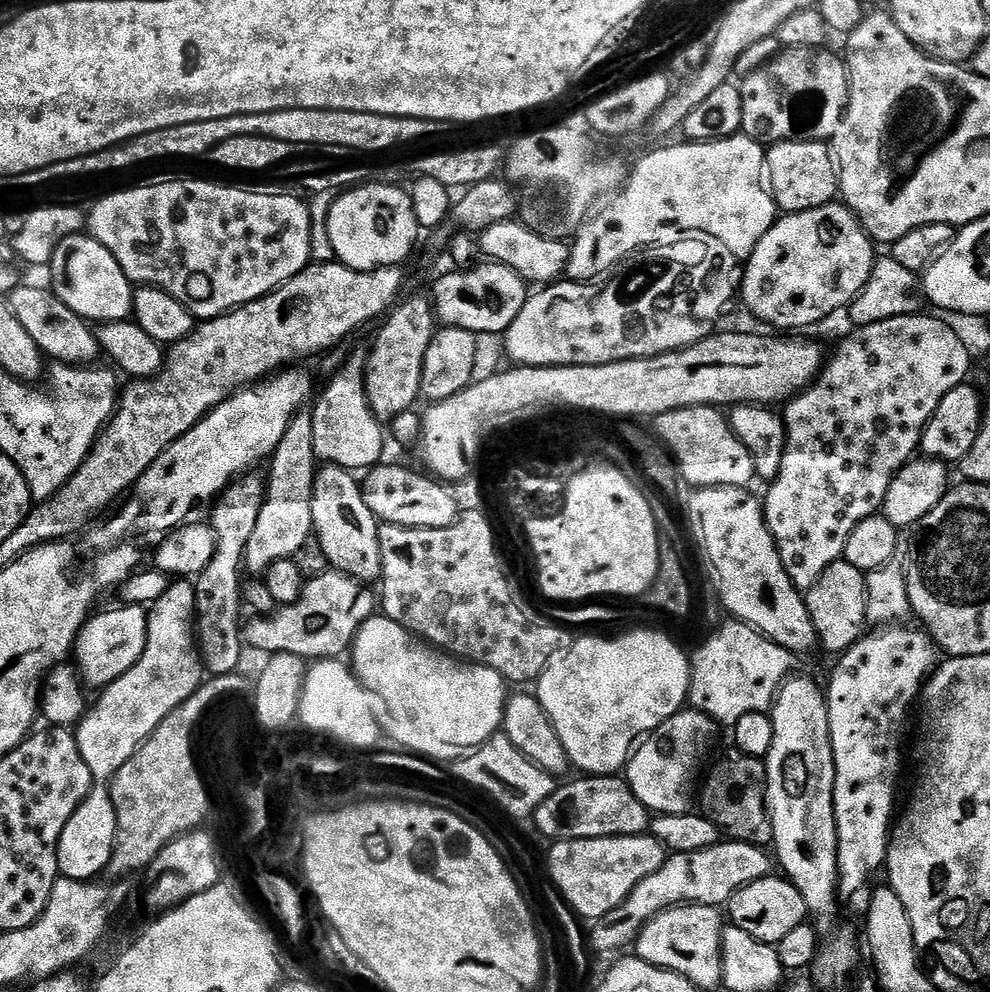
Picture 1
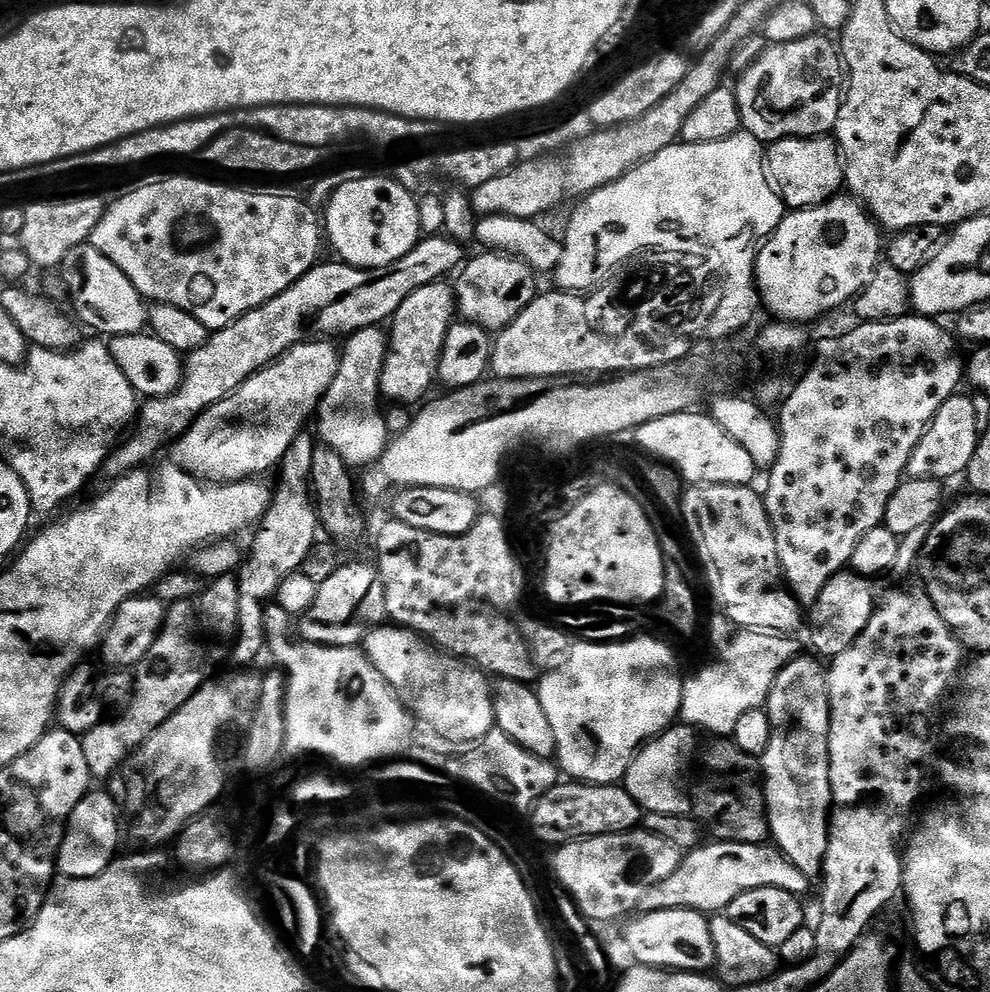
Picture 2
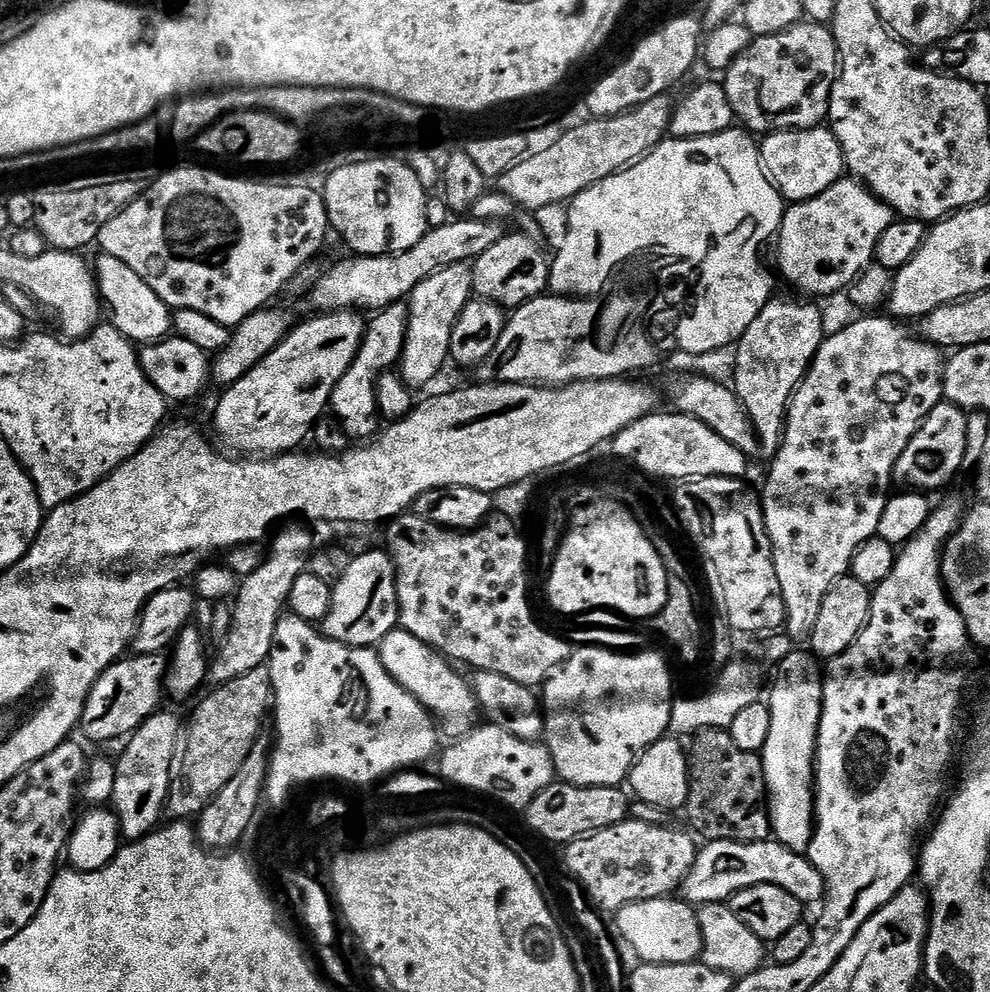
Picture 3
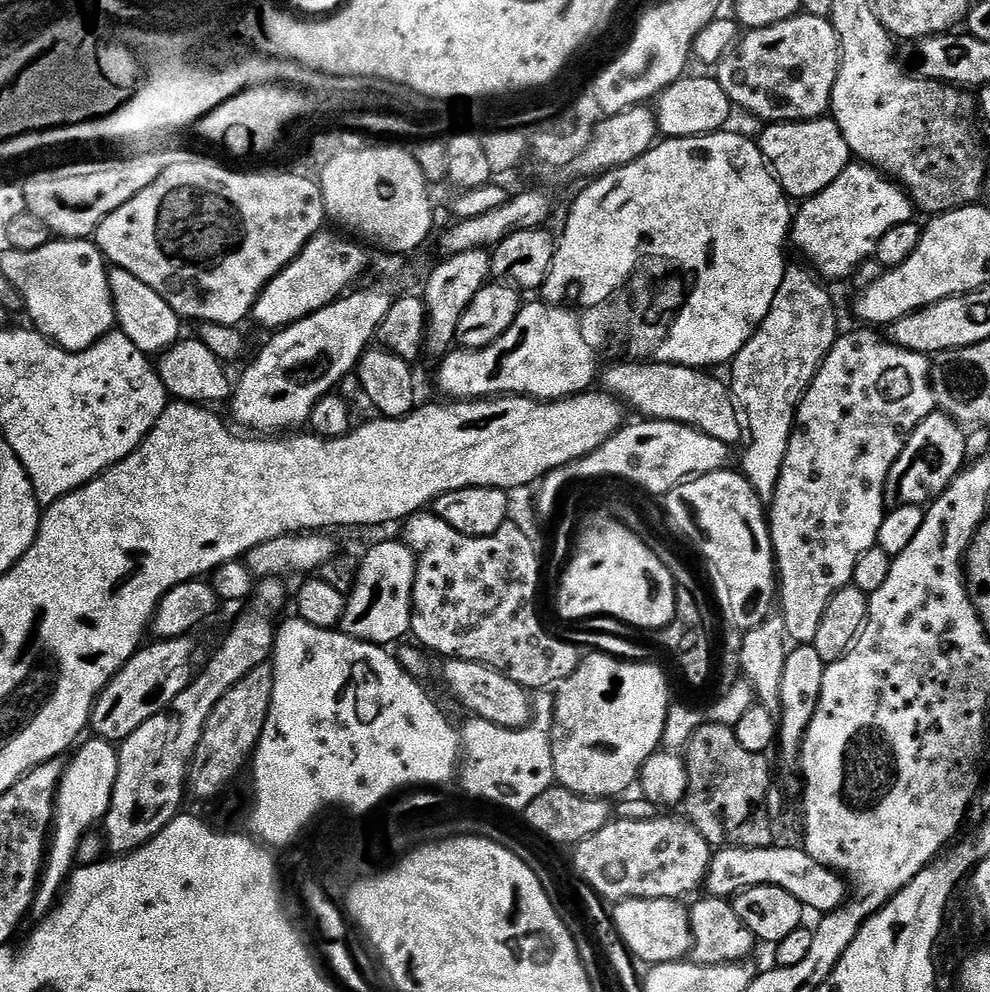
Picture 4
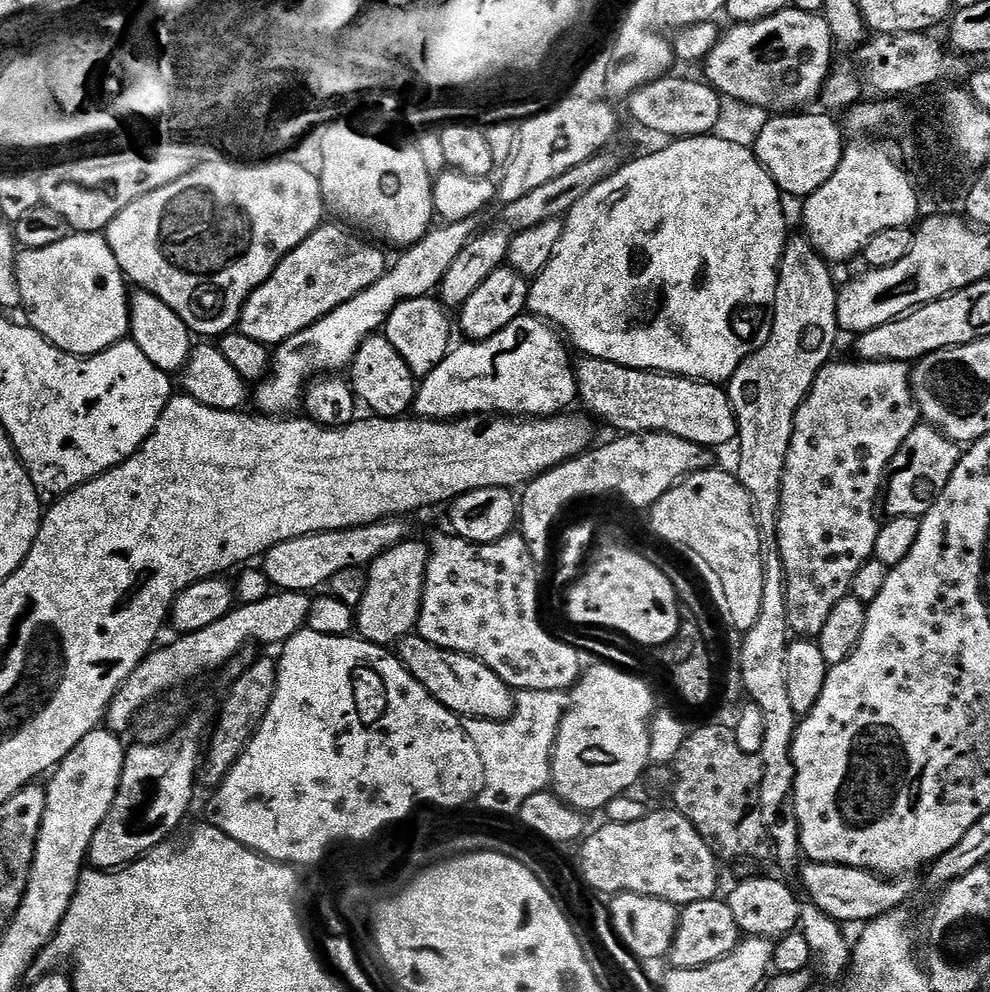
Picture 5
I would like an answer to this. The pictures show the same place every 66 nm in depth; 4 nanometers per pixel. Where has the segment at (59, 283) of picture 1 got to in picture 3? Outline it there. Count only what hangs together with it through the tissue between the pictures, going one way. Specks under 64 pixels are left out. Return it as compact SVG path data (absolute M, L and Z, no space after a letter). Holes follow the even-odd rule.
M100 254L97 257L96 264L94 260L94 275L101 301L106 305L107 315L108 312L112 315L110 317L112 327L117 328L125 340L140 346L165 339L173 331L172 312L168 305L162 302L162 298L158 298L158 294L154 294L154 290L150 290L150 286L146 286L146 282L142 282L142 278L138 278L138 274L134 274L134 270L130 270L130 266L126 266L124 262L118 262L118 258L113 256Z

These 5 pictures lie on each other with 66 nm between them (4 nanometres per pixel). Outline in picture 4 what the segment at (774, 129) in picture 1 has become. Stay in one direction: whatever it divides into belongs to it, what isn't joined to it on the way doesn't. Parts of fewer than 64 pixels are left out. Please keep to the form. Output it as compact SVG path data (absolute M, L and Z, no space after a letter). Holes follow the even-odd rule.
M791 16L774 26L753 28L732 51L715 65L714 75L733 105L768 124L791 124L797 120L819 120L829 111L834 82L840 69L840 39L831 19Z

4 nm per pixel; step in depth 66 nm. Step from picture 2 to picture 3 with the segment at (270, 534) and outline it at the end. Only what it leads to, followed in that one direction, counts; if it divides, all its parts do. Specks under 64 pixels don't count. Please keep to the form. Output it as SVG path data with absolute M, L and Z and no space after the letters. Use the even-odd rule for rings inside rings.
M292 526L281 527L271 537L272 545L267 545L266 555L258 570L239 581L234 603L231 605L230 630L222 638L221 644L224 645L207 665L209 685L219 686L234 682L234 678L242 678L242 674L250 674L250 670L258 670L267 665L274 646L274 630L278 628L278 622L288 608L290 590L294 590L294 582L307 569L308 558L314 551L312 536L306 529L288 527Z

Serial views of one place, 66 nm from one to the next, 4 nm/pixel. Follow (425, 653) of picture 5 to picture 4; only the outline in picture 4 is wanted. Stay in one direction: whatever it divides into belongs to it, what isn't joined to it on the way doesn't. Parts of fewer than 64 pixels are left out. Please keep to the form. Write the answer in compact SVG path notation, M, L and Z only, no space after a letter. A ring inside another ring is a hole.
M445 659L444 684L448 692L473 717L494 722L494 726L503 728L526 728L532 722L533 697L529 689L510 682L506 674L493 668L482 666L478 662Z

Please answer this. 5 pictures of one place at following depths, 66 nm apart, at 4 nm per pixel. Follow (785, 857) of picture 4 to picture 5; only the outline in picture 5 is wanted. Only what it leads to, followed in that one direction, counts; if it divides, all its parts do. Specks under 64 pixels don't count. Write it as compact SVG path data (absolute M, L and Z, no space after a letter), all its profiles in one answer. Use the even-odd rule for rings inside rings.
M819 862L805 863L800 870L800 880L808 891L807 899L844 926L849 926L848 924L854 923L855 920L867 922L907 905L908 895L912 892L913 877L908 874L889 878L867 872L864 868Z

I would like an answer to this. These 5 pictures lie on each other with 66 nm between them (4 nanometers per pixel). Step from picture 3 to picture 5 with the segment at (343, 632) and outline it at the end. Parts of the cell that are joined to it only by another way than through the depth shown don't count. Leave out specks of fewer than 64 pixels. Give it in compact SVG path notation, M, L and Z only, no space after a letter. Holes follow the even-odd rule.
M405 538L367 565L368 581L360 605L354 609L354 628L372 644L392 646L413 635L420 617L424 575L430 548L420 540ZM360 631L360 632L359 632ZM393 643L393 644L392 644Z

